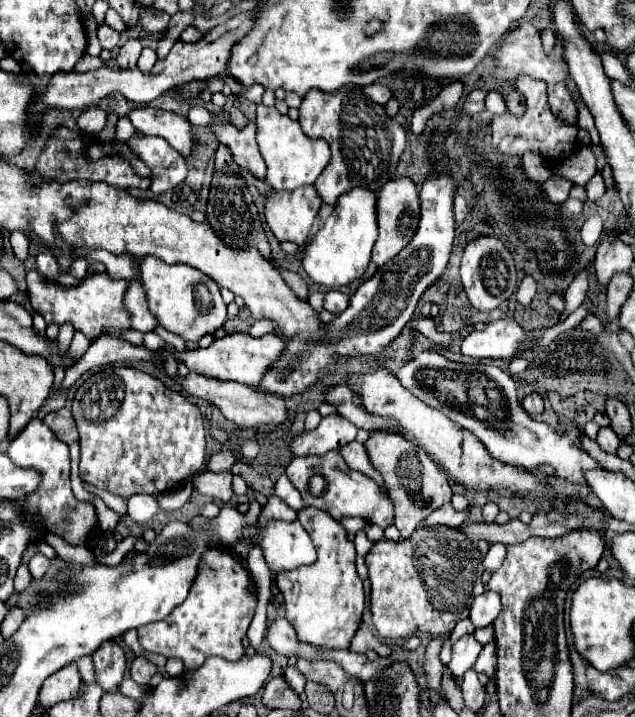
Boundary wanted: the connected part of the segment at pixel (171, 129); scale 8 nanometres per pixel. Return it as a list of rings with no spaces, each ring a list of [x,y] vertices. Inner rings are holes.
[[[137,107],[129,111],[127,117],[139,133],[165,137],[165,141],[181,155],[189,155],[191,145],[195,143],[187,117],[181,117],[177,113],[161,111],[155,107]]]

